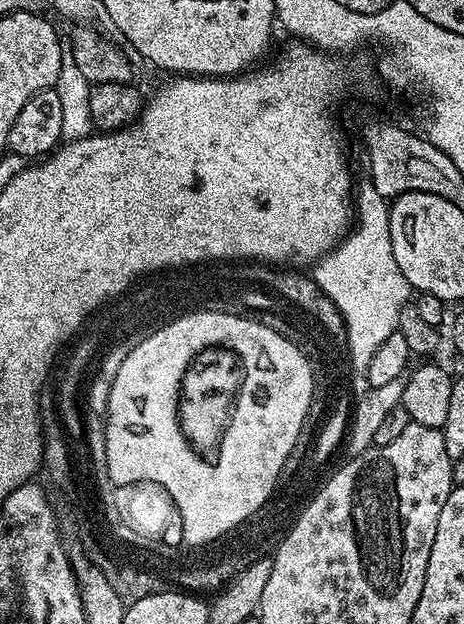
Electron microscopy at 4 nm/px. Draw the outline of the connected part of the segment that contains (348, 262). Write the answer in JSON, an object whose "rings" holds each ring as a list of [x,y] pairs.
{"rings":[[[365,179],[362,185],[360,182],[355,193],[355,224],[344,241],[316,262],[311,273],[331,303],[341,306],[344,318],[349,320],[353,347],[350,359],[357,371],[368,369],[375,351],[383,347],[383,339],[398,332],[399,315],[411,301],[409,284],[399,271],[399,263],[395,263],[395,251],[391,251],[391,235],[387,231],[377,233],[377,204],[372,180]]]}

